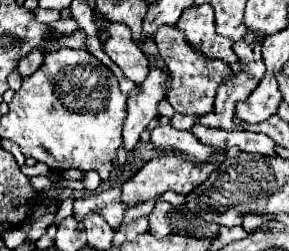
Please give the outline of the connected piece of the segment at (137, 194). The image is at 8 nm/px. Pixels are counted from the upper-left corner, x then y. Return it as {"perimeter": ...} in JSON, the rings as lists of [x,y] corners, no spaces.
{"perimeter":[[[161,155],[161,157],[155,157],[153,161],[149,161],[137,175],[133,175],[127,183],[123,183],[123,201],[127,205],[137,205],[141,201],[147,201],[147,199],[153,199],[153,197],[159,197],[163,195],[165,191],[177,191],[177,193],[183,193],[183,195],[189,195],[193,189],[197,189],[203,181],[207,181],[207,177],[221,165],[221,159],[215,159],[215,161],[207,161],[207,165],[199,165],[197,161],[191,161],[191,159],[183,159],[183,157],[177,157],[177,155]]]}

